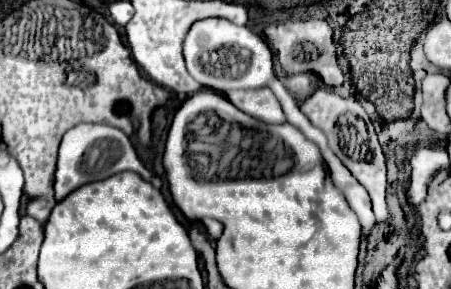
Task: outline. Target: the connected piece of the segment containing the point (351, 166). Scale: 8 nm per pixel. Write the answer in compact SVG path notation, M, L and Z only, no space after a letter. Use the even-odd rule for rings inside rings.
M319 87L313 95L309 95L301 103L301 111L315 127L319 127L327 135L333 153L343 161L343 165L353 173L353 177L367 189L373 201L373 213L377 221L385 221L389 217L389 209L385 203L385 189L387 189L385 155L377 141L373 123L365 113L365 109L361 107L361 103L355 97L341 97L325 87Z

